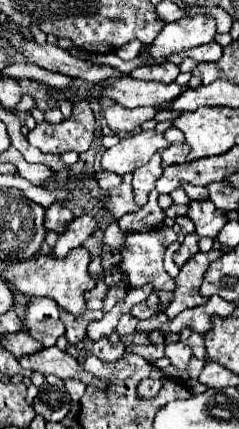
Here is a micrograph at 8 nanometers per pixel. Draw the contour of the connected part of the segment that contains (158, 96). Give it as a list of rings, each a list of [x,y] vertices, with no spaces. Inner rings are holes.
[[[122,76],[120,80],[116,80],[116,84],[112,84],[112,88],[104,88],[104,96],[108,96],[110,100],[114,100],[116,104],[122,104],[126,108],[136,108],[136,106],[160,106],[160,108],[164,108],[164,104],[170,104],[172,100],[176,100],[186,88],[190,88],[190,86],[188,84],[180,86],[176,82],[172,82],[172,84],[144,82],[144,80],[134,80],[130,76]]]

